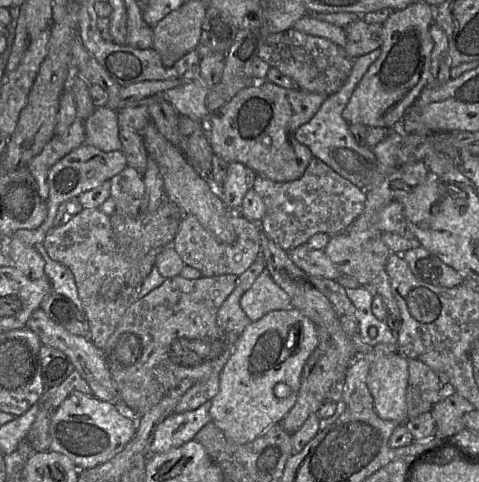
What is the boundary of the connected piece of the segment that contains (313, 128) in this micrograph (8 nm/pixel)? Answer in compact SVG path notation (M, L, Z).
M379 48L368 54L355 58L353 60L351 73L343 87L338 92L328 96L313 118L309 122L301 125L295 132L296 140L307 146L311 150L314 158L318 158L323 161L336 173L349 180L360 189L364 189L361 177L344 170L335 160L334 152L338 148L348 148L364 157L368 162L372 164L377 163L376 157L372 152L372 148L369 148L367 145L362 146L357 143L356 139L351 134L349 124L343 118L342 113L347 106L354 89L368 71L372 63L380 56L380 53L381 50Z

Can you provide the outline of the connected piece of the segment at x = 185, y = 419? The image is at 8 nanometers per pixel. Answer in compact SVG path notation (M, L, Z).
M211 401L184 413L172 413L159 424L150 446L150 455L168 452L194 440L197 433L208 423Z

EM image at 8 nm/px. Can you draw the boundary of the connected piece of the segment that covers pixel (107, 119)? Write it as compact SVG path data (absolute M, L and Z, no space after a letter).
M96 104L92 115L84 120L85 144L104 152L122 150L117 111L106 104Z

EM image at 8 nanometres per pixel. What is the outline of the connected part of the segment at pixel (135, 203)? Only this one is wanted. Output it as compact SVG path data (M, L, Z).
M126 166L111 179L110 190L116 204L116 211L130 217L140 214L145 192L143 175L134 168Z

